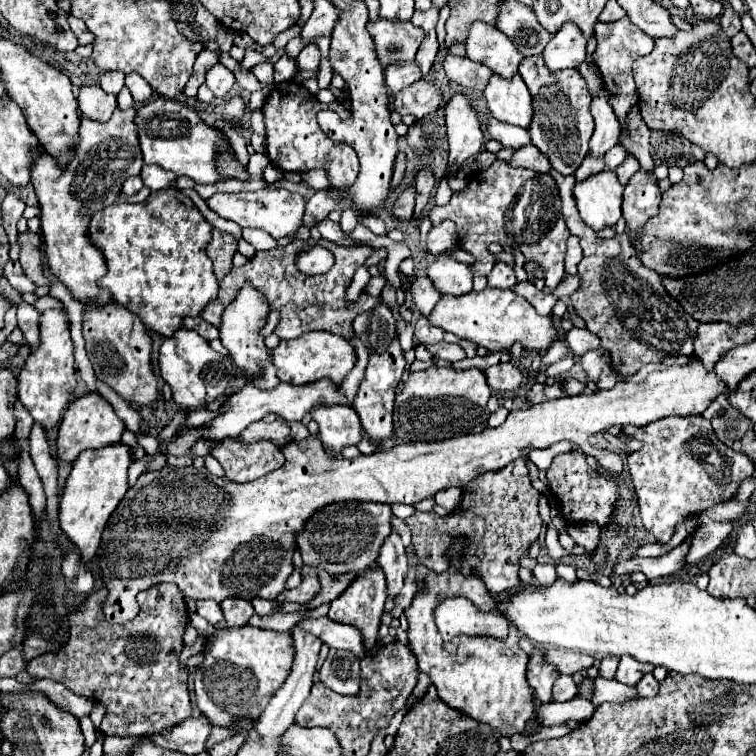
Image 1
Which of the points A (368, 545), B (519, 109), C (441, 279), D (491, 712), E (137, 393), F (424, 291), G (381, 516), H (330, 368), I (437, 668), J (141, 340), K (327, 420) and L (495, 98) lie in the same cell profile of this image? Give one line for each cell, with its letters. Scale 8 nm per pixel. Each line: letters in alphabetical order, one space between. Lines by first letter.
A G
B L
C
D I
E J
F
H
K

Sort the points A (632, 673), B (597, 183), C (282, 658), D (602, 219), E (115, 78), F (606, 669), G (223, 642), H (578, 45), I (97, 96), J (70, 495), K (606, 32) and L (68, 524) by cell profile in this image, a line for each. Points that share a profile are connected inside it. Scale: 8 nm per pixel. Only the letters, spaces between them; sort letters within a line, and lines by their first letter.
A
B D
C G
E
F
H
I
J L
K

